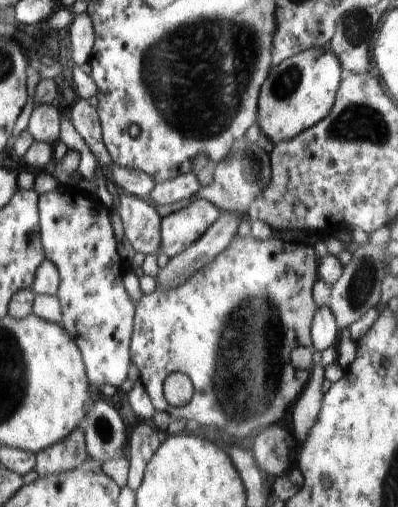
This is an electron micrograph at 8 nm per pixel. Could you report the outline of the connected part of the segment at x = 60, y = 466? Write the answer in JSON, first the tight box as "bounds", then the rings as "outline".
{"bounds":[33,425,88,477],"outline":[[[80,425],[64,441],[35,455],[33,468],[39,477],[74,470],[88,458]]]}

